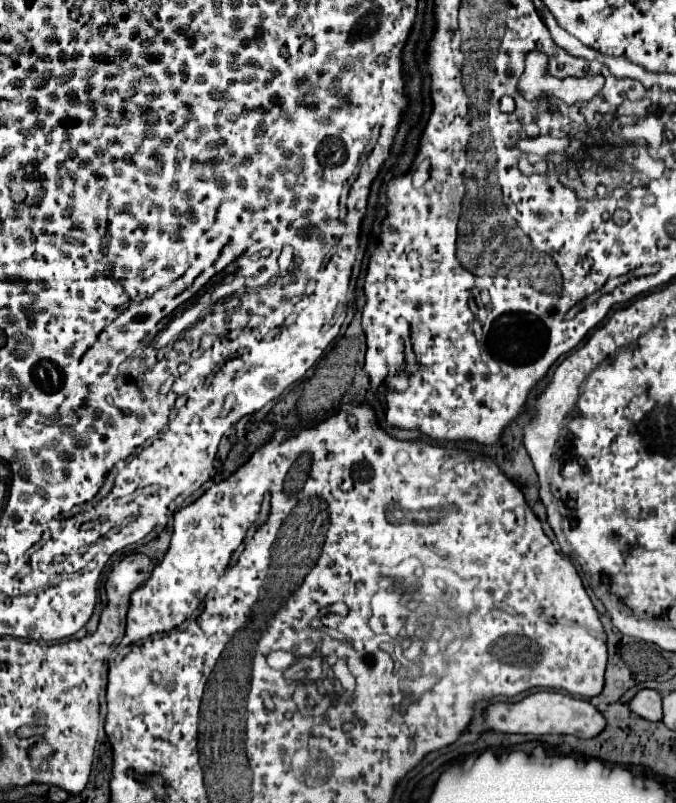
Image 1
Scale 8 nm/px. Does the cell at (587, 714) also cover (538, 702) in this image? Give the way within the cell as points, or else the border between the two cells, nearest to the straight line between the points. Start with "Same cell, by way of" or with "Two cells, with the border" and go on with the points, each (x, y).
Same cell, by way of (562, 708)

